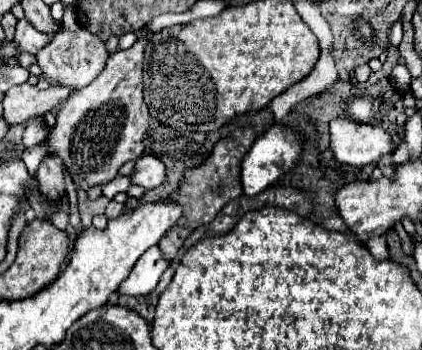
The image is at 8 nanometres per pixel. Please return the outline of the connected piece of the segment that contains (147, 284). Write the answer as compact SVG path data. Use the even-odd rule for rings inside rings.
M159 246L149 248L145 256L135 264L133 272L129 274L127 280L121 282L119 294L129 294L129 296L145 296L155 290L161 274L167 270L169 260L159 252Z

